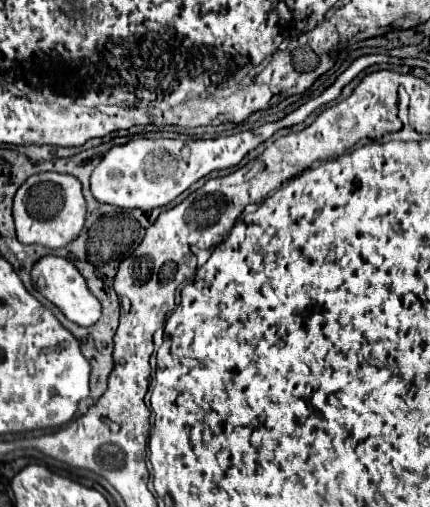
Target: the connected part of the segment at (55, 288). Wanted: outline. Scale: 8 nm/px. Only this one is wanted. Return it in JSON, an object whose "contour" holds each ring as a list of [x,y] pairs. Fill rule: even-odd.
{"contour":[[[52,255],[42,257],[36,263],[36,269],[32,269],[32,279],[34,279],[34,287],[48,301],[52,301],[56,307],[60,307],[62,313],[76,325],[90,327],[102,317],[102,303],[92,295],[92,291],[86,285],[86,279],[80,275],[80,271],[74,267],[72,261],[68,261],[64,257],[52,257]]]}

